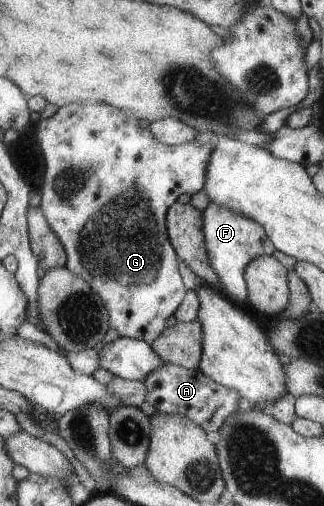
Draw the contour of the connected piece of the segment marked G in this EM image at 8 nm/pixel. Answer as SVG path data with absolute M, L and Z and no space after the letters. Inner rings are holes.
M71 103L58 109L58 112L50 118L42 119L38 124L32 124L34 136L42 148L42 155L45 160L44 183L40 194L40 210L44 212L46 224L56 234L56 238L62 242L66 252L66 268L74 272L74 276L84 278L90 288L100 296L104 302L104 308L108 312L110 328L116 330L122 338L144 340L152 343L166 329L166 321L174 315L178 306L182 303L184 296L189 292L182 282L182 276L178 269L178 256L170 244L166 230L166 212L182 196L190 192L197 193L204 189L206 184L206 166L210 160L210 154L214 150L212 144L198 144L198 142L183 143L178 146L166 146L158 142L148 128L140 126L140 120L136 116L130 116L124 110L118 110L114 106L102 103Z

